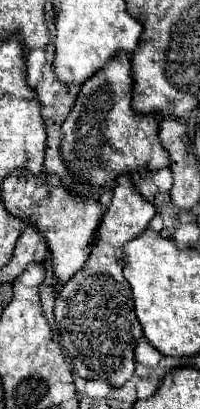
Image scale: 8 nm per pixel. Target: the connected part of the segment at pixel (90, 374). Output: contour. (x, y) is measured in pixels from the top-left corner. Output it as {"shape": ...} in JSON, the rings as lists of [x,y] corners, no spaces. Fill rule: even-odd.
{"shape":[[[120,176],[114,188],[112,202],[100,220],[98,232],[92,238],[92,250],[86,264],[68,280],[54,306],[54,316],[60,334],[60,346],[66,350],[74,372],[86,380],[104,380],[112,386],[122,386],[134,374],[134,348],[142,336],[140,322],[134,312],[132,290],[122,274],[122,246],[142,234],[156,208],[138,192],[130,176]]]}

